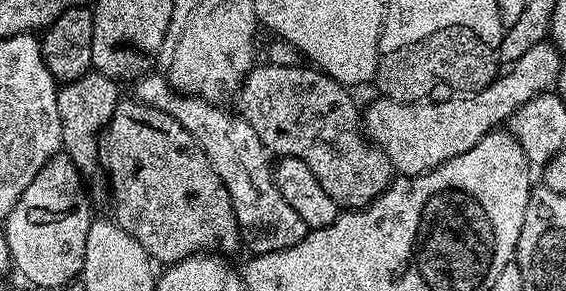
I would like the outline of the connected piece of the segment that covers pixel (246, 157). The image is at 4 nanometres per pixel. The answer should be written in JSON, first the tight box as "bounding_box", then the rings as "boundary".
{"bounding_box":[134,72,309,255],"boundary":[[[159,72],[144,74],[134,86],[134,97],[138,101],[176,118],[205,152],[229,192],[239,221],[242,245],[248,246],[252,255],[293,248],[309,233],[305,220],[301,220],[301,216],[289,208],[285,196],[277,192],[273,158],[265,144],[261,144],[261,136],[257,136],[238,113],[226,114],[222,105],[172,90],[171,83]]]}

